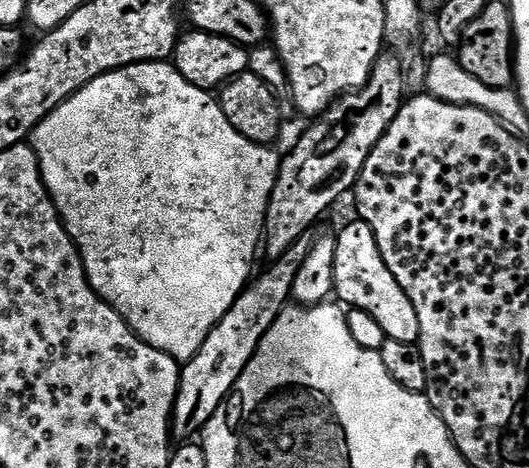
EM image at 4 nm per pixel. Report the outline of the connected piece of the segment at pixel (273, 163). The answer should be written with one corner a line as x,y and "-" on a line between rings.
156,61
153,63
134,63
128,67
122,67
116,71
112,71
109,75
102,75
93,81
89,81
78,91
76,95
70,95
66,101
57,109
53,109
40,123
38,123
29,136
29,145
35,151
35,156
39,158
39,168
41,169
41,177
43,183
47,187
47,192
51,194
51,199
55,202
55,208
62,219
65,229
69,233
69,237
75,243
75,248
79,250
79,256
83,262
83,268
87,274
89,285
99,294
99,297
108,303
111,308
122,319
131,326
141,341
148,343
153,349
157,349
161,353
165,353
169,357
173,357
175,362
182,365
188,363
195,351
201,349
201,345
205,341
205,337
217,325
217,321
221,321
221,317
225,317
227,310
231,308
233,292
231,292
231,271
235,271
238,267
243,267
246,263
251,263
255,259
255,250
260,250
261,240
265,235
265,224
267,222
267,206
271,200
273,193
273,185
277,181
277,173
279,172
280,152
275,152
274,146
266,143
254,143
249,141
249,137
245,137
241,133
237,133
237,129
233,129
233,125
229,125
229,117
225,117
225,113
221,109
218,98
212,92
202,91
197,85
193,85
189,81
185,81
185,77
181,77
181,73
174,65
167,61

